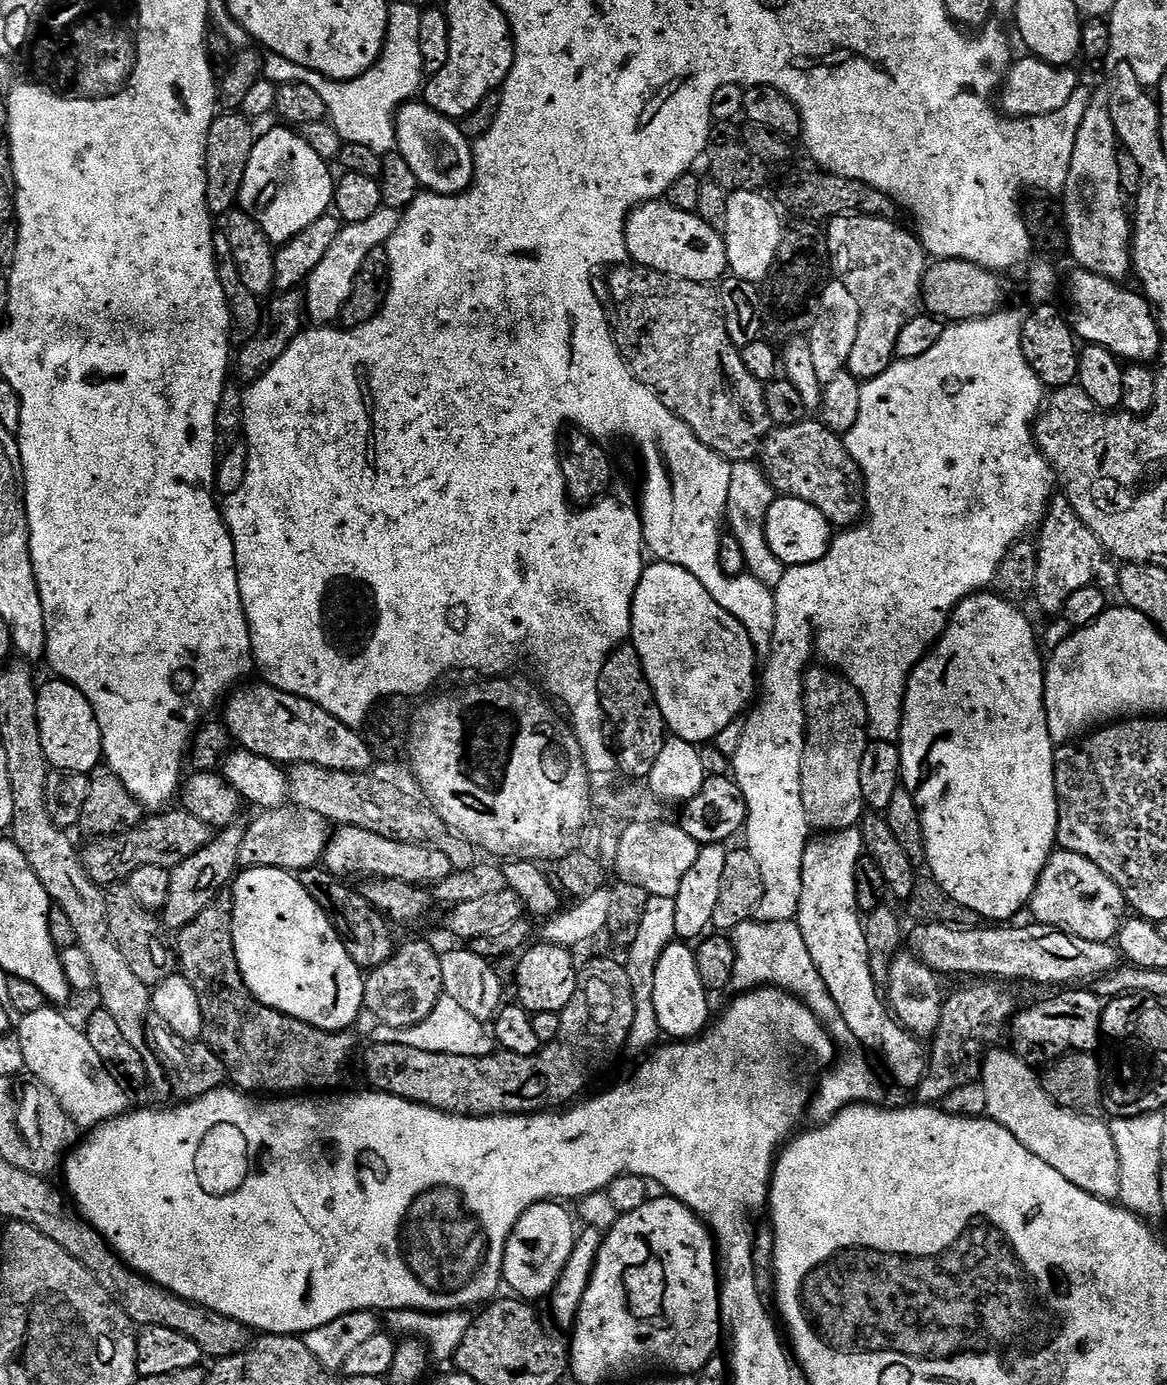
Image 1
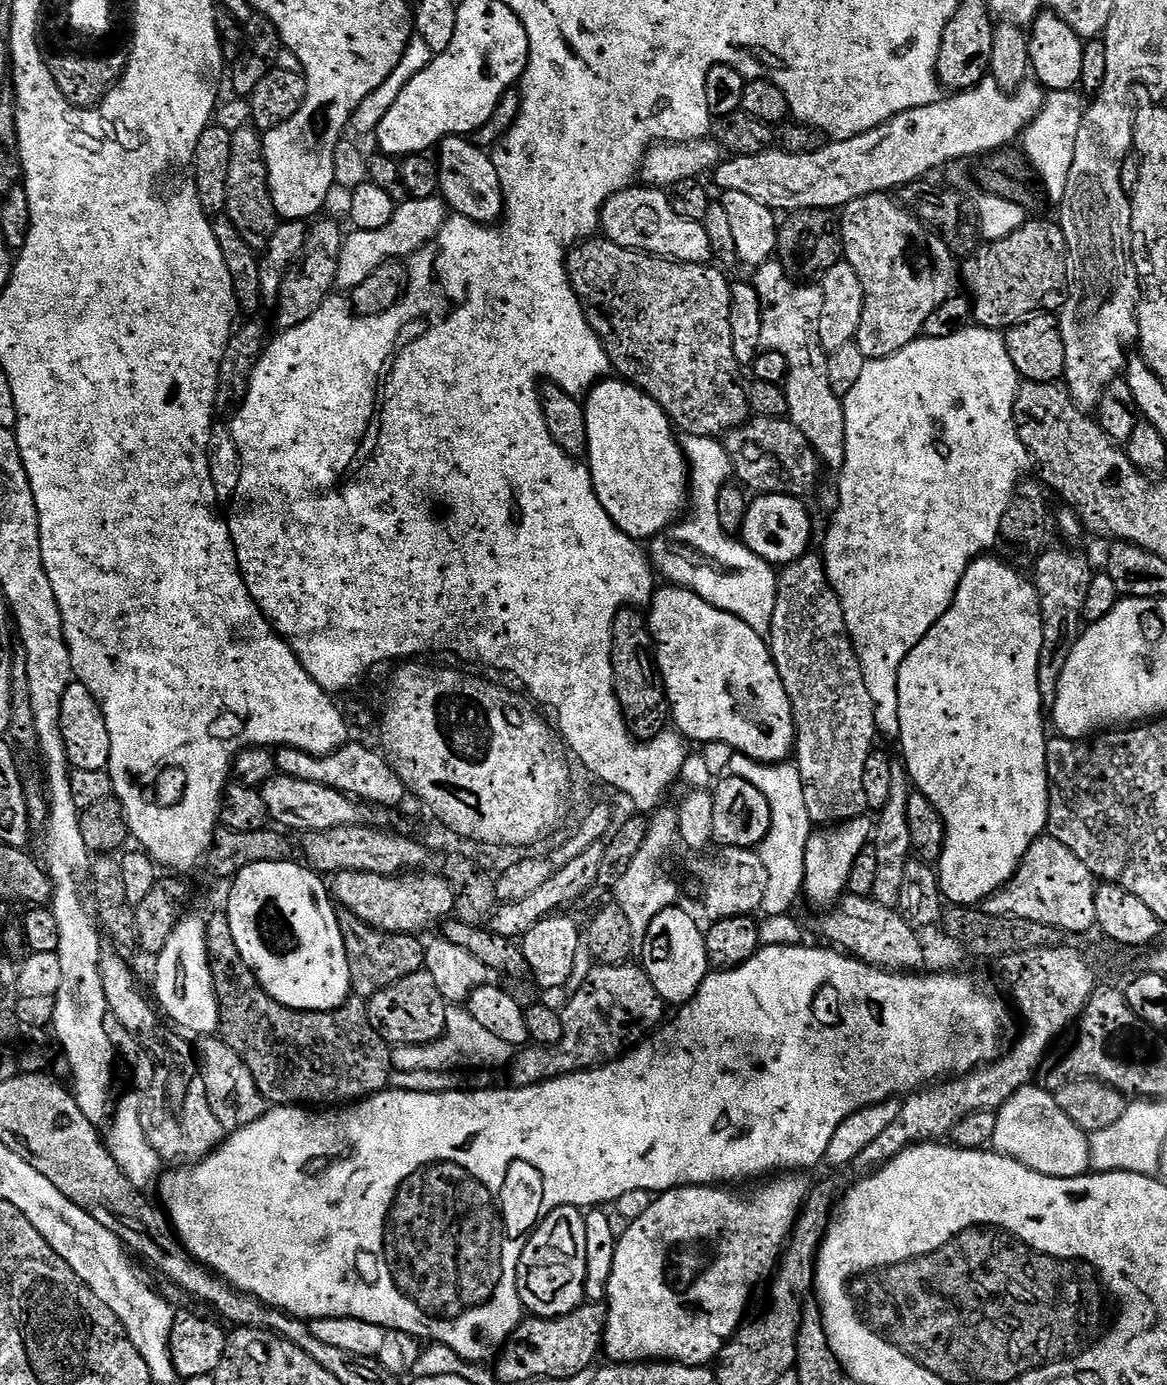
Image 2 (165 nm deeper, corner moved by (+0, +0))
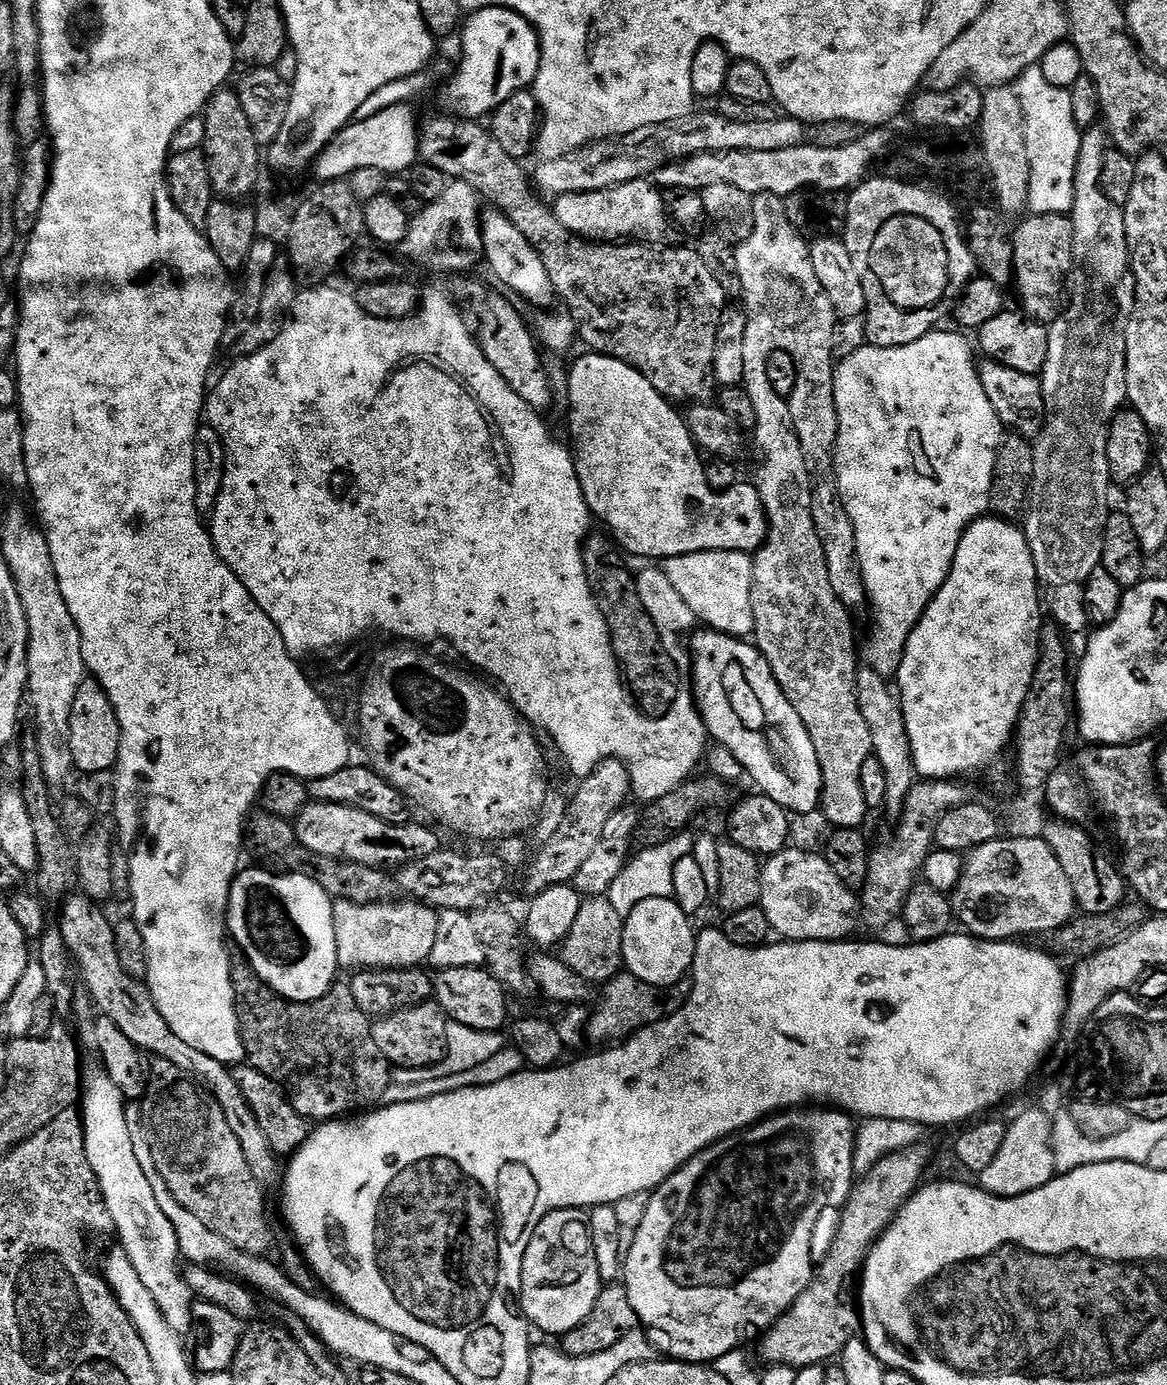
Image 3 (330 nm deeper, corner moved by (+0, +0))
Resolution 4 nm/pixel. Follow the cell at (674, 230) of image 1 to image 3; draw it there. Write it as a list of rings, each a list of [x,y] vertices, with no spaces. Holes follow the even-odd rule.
[[[647,179],[626,182],[622,186],[614,186],[597,192],[566,194],[565,196],[555,197],[554,211],[558,222],[562,222],[562,226],[566,226],[566,230],[570,230],[576,236],[584,237],[589,242],[624,242],[629,240],[647,242],[656,246],[667,241],[664,239],[668,236],[668,228],[670,229],[668,212],[664,208],[661,189]]]

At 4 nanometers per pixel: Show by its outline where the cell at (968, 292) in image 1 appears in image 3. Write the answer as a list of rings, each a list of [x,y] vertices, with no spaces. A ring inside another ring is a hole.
[[[1062,213],[1028,214],[1020,222],[1020,225],[1015,225],[1012,234],[1014,292],[1020,295],[1019,307],[1027,315],[1041,322],[1052,323],[1059,318],[1066,303],[1068,273],[1072,270],[1074,226],[1071,219]]]

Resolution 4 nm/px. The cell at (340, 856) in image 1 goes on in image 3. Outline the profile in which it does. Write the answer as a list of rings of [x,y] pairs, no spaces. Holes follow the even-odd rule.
[[[396,898],[382,904],[355,904],[337,900],[332,906],[334,934],[341,969],[415,968],[434,950],[440,912],[432,905],[411,898]]]

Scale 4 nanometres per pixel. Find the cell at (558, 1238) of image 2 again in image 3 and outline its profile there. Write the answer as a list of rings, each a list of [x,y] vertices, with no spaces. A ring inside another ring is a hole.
[[[560,1208],[542,1218],[522,1258],[518,1303],[529,1325],[562,1338],[587,1320],[601,1287],[587,1215],[578,1208]]]

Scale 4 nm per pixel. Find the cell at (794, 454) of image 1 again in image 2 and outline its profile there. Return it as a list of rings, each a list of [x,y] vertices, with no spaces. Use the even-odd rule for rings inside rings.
[[[757,416],[744,421],[722,440],[730,454],[735,479],[756,494],[808,498],[816,488],[822,465],[806,436],[787,418]]]

